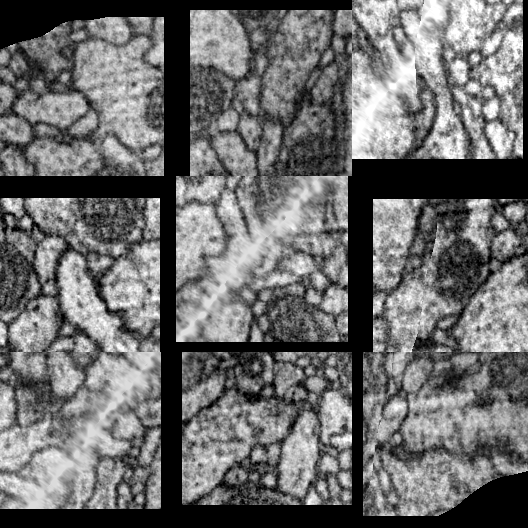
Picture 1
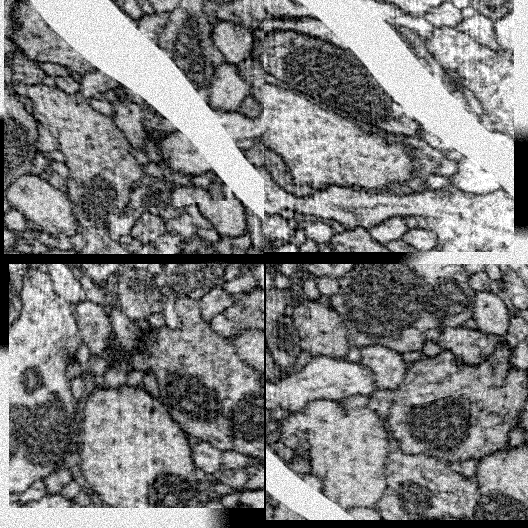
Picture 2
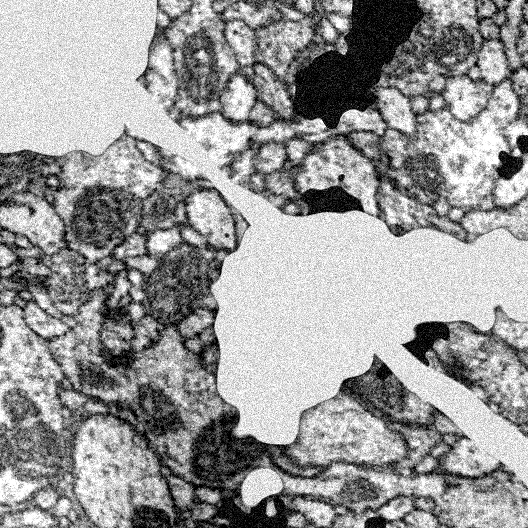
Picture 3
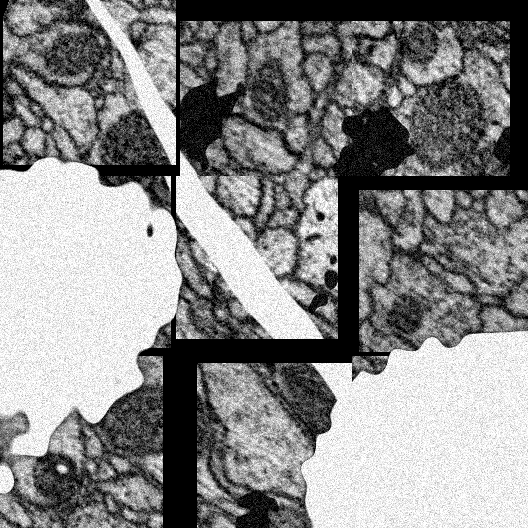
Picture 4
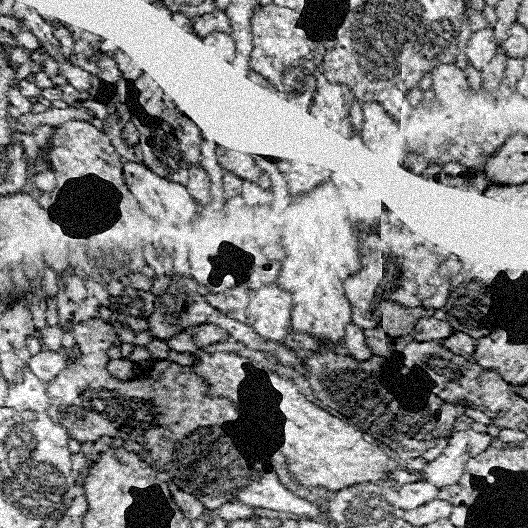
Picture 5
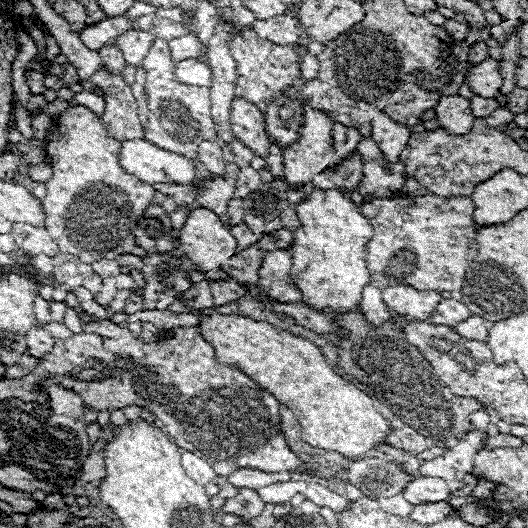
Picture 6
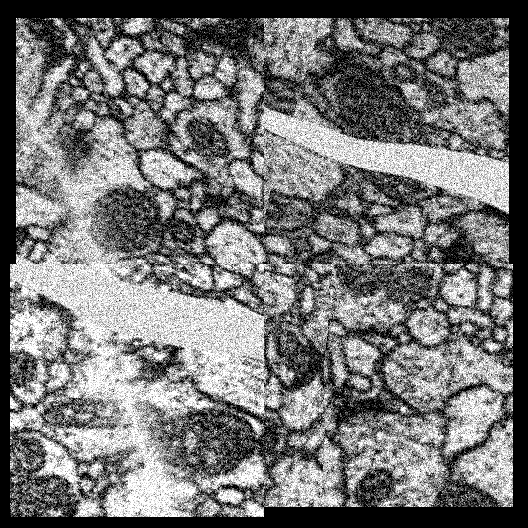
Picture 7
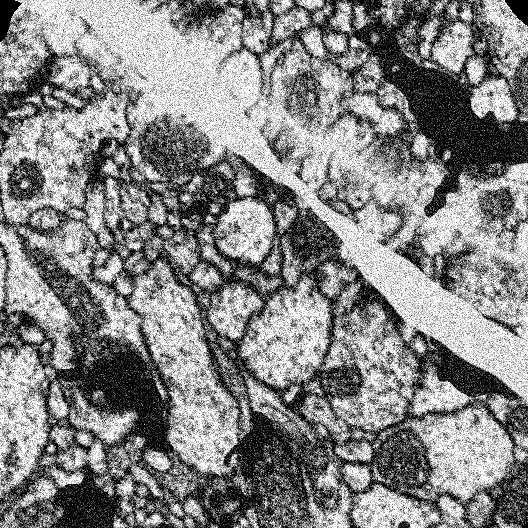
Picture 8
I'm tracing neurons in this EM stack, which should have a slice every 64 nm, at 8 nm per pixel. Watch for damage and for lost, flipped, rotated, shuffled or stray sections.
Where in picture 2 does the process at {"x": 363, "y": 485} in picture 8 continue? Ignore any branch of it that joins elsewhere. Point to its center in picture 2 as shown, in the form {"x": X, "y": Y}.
{"x": 481, "y": 28}

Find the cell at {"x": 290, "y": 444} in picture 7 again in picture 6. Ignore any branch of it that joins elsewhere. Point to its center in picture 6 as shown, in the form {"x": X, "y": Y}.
{"x": 348, "y": 175}

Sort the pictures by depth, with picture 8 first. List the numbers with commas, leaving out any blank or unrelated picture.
8, 7, 6, 5, 4, 3, 2, 1

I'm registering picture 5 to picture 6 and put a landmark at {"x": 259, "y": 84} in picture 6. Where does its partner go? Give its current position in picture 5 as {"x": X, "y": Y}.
{"x": 278, "y": 59}

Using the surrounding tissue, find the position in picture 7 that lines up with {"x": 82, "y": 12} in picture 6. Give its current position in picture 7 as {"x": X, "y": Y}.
{"x": 106, "y": 24}

